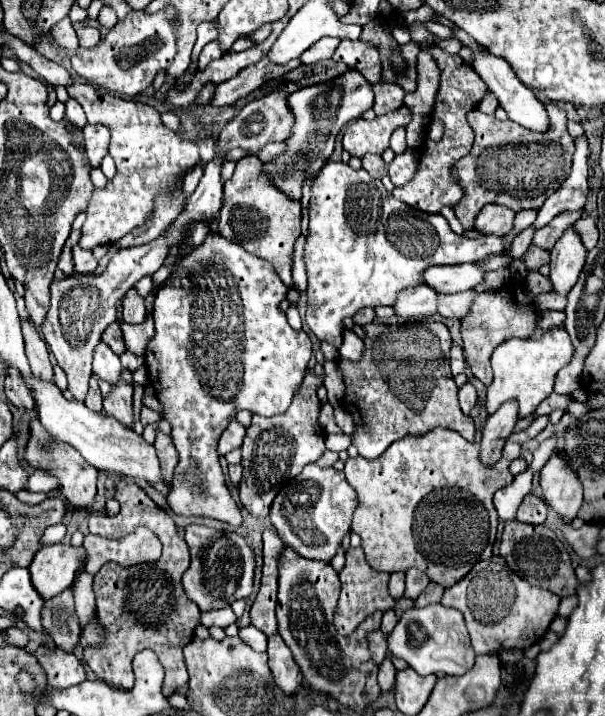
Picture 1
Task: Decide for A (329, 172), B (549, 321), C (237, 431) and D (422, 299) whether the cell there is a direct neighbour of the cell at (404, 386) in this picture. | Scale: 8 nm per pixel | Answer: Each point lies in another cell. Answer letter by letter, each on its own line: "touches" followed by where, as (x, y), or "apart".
A: touches (360, 355)
B: apart
C: apart
D: touches (416, 320)

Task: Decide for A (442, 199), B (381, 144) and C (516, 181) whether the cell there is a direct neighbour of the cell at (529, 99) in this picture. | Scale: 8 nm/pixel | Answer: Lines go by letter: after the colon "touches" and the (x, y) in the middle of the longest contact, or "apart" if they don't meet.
A: touches (480, 77)
B: apart
C: touches (529, 128)

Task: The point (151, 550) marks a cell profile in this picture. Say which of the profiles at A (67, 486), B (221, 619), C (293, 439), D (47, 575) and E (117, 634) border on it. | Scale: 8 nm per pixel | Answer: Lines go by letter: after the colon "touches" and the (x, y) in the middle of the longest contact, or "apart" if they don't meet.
A: apart
B: apart
C: apart
D: touches (85, 553)
E: touches (123, 537)

